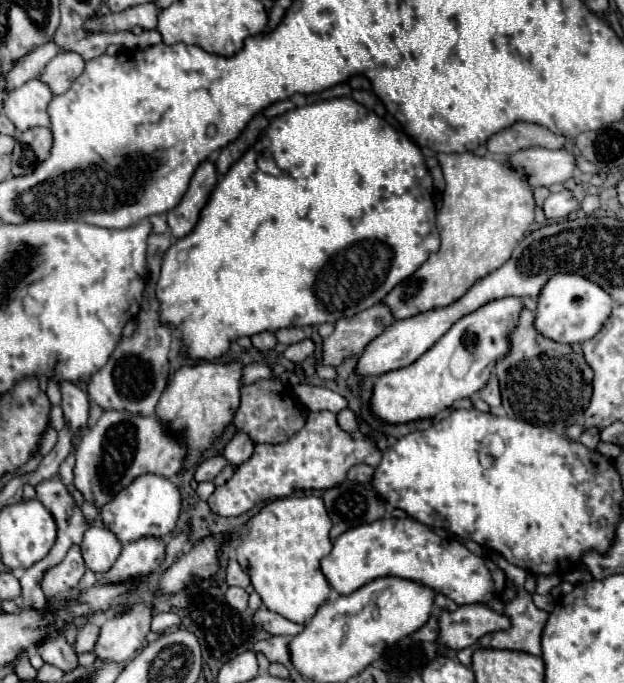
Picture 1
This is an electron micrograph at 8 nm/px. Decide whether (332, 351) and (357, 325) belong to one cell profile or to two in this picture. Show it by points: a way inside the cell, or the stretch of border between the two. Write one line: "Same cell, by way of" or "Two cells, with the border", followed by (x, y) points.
Same cell, by way of (347, 340)

